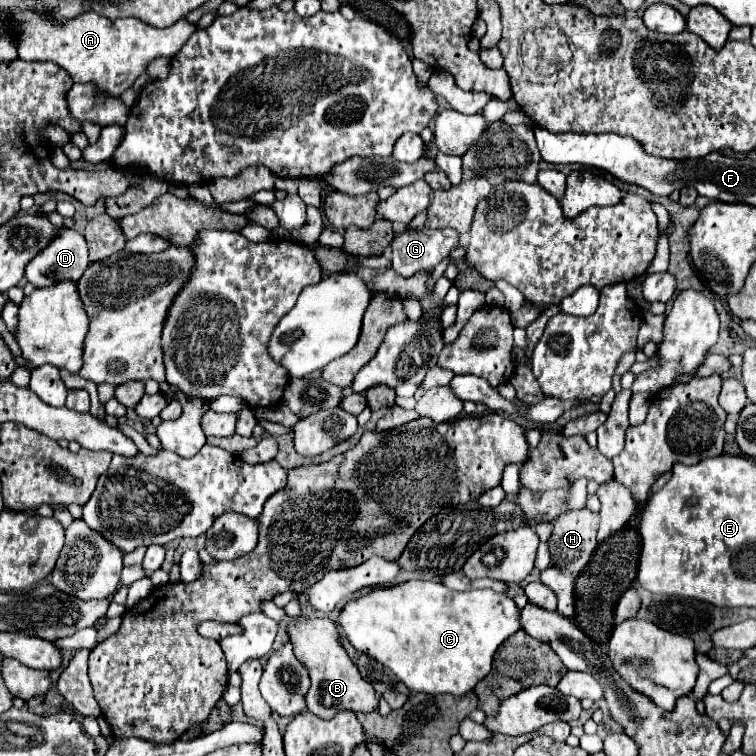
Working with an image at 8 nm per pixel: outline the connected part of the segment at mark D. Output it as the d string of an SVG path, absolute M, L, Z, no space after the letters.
M62 228L58 230L58 236L54 236L54 240L30 260L26 266L26 278L36 288L64 280L78 282L88 264L84 236L72 228Z

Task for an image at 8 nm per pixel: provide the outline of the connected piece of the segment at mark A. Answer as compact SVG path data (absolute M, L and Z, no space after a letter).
M86 12L82 16L76 16L74 20L68 20L64 26L56 28L52 20L44 20L44 16L36 14L24 14L16 16L20 34L18 36L18 56L22 60L36 60L36 62L56 62L68 74L74 82L88 84L92 82L96 86L98 94L108 94L112 98L120 96L124 90L132 88L134 80L146 72L146 66L154 58L172 58L184 42L194 34L196 26L188 22L186 18L174 22L168 28L152 28L148 24L142 24L140 20L126 18L126 20L106 20L104 16L98 16L96 12Z

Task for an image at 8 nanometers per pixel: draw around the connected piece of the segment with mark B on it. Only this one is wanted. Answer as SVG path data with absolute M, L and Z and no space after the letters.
M302 618L286 626L286 634L296 658L306 666L312 680L306 692L306 706L312 714L320 718L332 718L340 710L372 712L378 708L374 688L360 676L356 664L350 660L346 648L340 644L340 632L336 622L332 622L330 618Z

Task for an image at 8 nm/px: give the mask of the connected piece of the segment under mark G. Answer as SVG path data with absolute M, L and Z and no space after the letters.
M410 228L396 232L392 248L392 270L408 278L418 270L432 270L454 248L460 246L460 236L454 228Z

